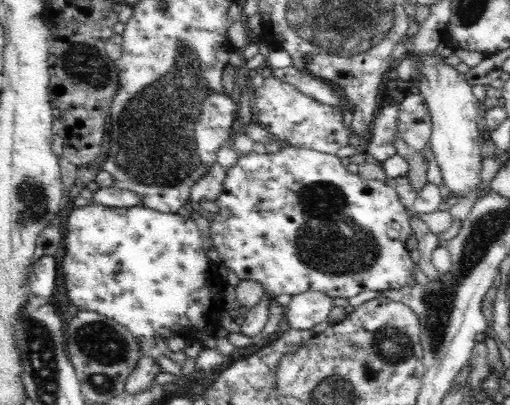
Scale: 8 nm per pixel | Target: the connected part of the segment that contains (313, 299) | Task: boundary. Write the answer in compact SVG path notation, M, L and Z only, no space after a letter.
M315 291L291 295L291 302L285 307L284 314L289 328L312 330L323 320L329 319L333 309L333 299L334 297Z

